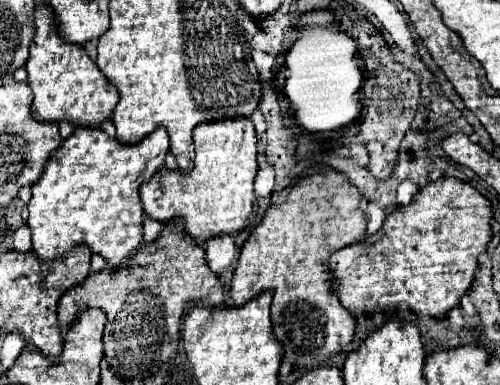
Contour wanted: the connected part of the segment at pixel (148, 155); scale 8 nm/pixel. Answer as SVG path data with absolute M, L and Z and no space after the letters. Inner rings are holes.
M76 127L74 133L54 151L42 177L32 185L32 199L28 203L28 227L32 231L36 257L40 261L54 261L70 249L84 245L92 253L102 255L110 267L118 267L120 261L142 243L144 209L138 189L164 167L166 153L168 133L162 127L134 145L122 145L118 139L110 139L100 127Z

